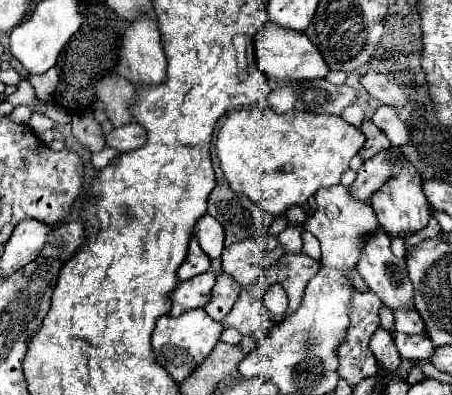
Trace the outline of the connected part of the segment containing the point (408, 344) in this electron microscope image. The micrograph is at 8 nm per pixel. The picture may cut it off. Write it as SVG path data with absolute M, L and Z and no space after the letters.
M394 333L396 347L402 357L402 365L398 367L398 373L406 375L410 371L410 359L428 359L434 353L434 345L426 335L406 335L406 333Z

